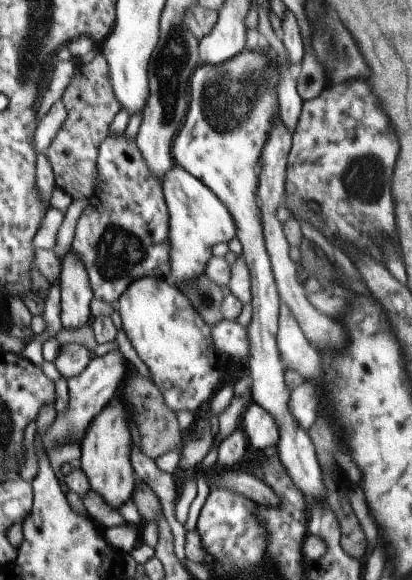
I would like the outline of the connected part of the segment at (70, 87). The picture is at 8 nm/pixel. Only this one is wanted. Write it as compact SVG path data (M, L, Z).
M93 52L86 65L77 65L72 71L68 85L64 87L60 100L64 106L66 117L55 133L50 145L44 149L46 159L50 163L54 185L62 189L71 201L88 199L94 189L96 173L96 149L108 136L108 127L114 115L120 110L118 101L114 99L108 67L102 53Z

